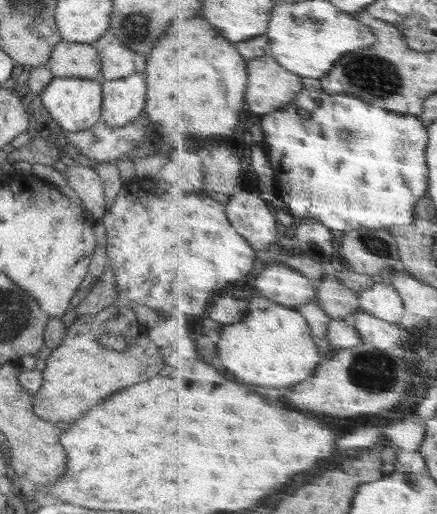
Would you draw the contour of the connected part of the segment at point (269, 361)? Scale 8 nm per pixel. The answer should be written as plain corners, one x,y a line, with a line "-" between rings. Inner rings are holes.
264,296
253,298
248,319
236,325
224,327
218,335
217,345
224,369
238,379
264,385
264,387
288,387
310,379
322,362
322,349
316,343
312,325
303,312
295,307
278,303

